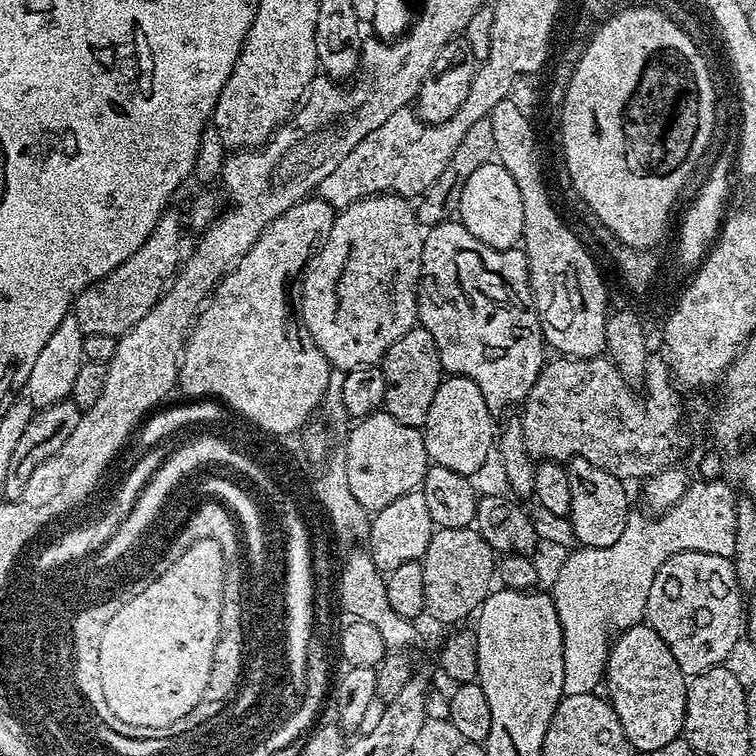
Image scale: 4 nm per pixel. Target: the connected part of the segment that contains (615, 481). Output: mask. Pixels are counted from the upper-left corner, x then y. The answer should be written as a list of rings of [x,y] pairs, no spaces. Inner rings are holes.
[[[574,456],[566,464],[570,478],[570,519],[576,544],[585,548],[601,548],[610,546],[622,538],[622,530],[626,530],[628,513],[628,492],[625,481],[614,474],[606,474],[600,464],[586,462],[586,458]]]

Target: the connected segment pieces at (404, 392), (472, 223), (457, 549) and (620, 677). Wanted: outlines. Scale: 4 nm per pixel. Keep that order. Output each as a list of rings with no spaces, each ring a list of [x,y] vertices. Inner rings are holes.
[[[419,326],[406,330],[406,334],[402,334],[402,338],[398,338],[398,342],[390,346],[390,350],[386,350],[382,367],[386,378],[383,411],[398,418],[402,426],[423,429],[430,402],[434,402],[434,394],[438,394],[442,379],[438,346],[434,346],[434,334]]]
[[[499,162],[478,166],[478,170],[474,170],[474,174],[470,174],[466,186],[462,186],[458,220],[459,223],[466,226],[466,230],[470,230],[470,234],[474,234],[474,238],[478,238],[478,242],[491,248],[515,248],[521,243],[524,234],[522,194],[518,190],[518,182],[514,182],[514,178],[510,178],[510,174]]]
[[[475,527],[436,528],[420,561],[422,586],[426,590],[424,612],[440,624],[459,625],[468,615],[479,613],[480,605],[493,591],[498,576],[498,556]]]
[[[647,622],[623,629],[611,641],[606,673],[607,688],[607,699],[618,714],[618,722],[622,722],[622,730],[635,751],[637,748],[640,752],[659,754],[667,744],[677,740],[683,733],[688,693],[686,677],[678,662],[674,662],[670,646],[658,638],[656,631]]]

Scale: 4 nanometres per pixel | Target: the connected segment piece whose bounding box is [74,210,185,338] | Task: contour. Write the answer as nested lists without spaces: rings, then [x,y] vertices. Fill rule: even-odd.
[[[175,210],[163,212],[146,242],[142,242],[142,246],[138,246],[138,250],[134,250],[134,254],[130,254],[130,258],[126,258],[122,266],[110,270],[106,278],[94,282],[76,296],[74,315],[85,336],[106,334],[119,338],[138,326],[138,322],[142,322],[146,314],[150,314],[178,271],[182,260],[180,243],[184,240],[183,227],[185,225],[182,223],[181,213],[179,216]]]

